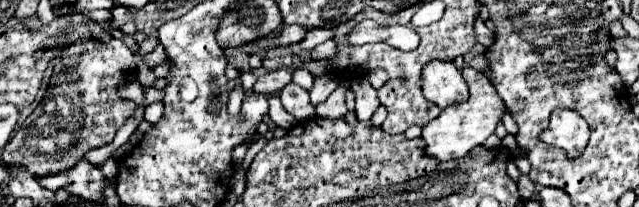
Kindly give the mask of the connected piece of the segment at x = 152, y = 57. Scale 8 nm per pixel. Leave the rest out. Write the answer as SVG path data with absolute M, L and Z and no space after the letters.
M158 41L156 48L152 52L146 55L143 55L142 57L144 61L146 62L146 64L151 69L153 69L157 65L166 61L166 51L164 50L164 47Z

